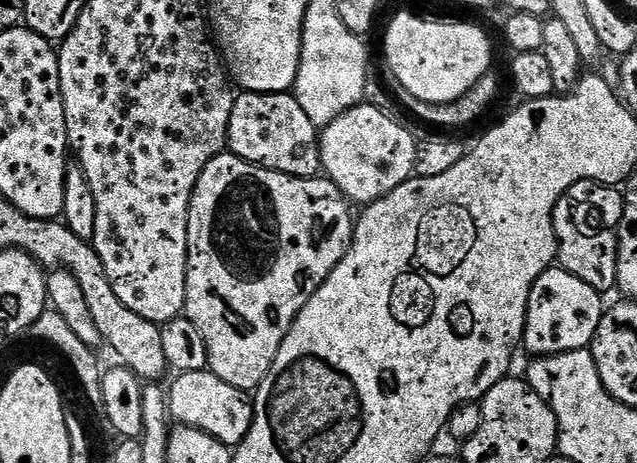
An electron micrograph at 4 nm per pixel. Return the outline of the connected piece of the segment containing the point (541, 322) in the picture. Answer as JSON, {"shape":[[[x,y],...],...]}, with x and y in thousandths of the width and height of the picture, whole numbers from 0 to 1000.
{"shape":[[[871,572],[835,616],[826,670],[826,715],[819,741],[838,771],[878,767],[887,758],[918,758],[932,739],[932,721],[945,691],[947,639],[929,616],[917,616],[911,598]]]}

